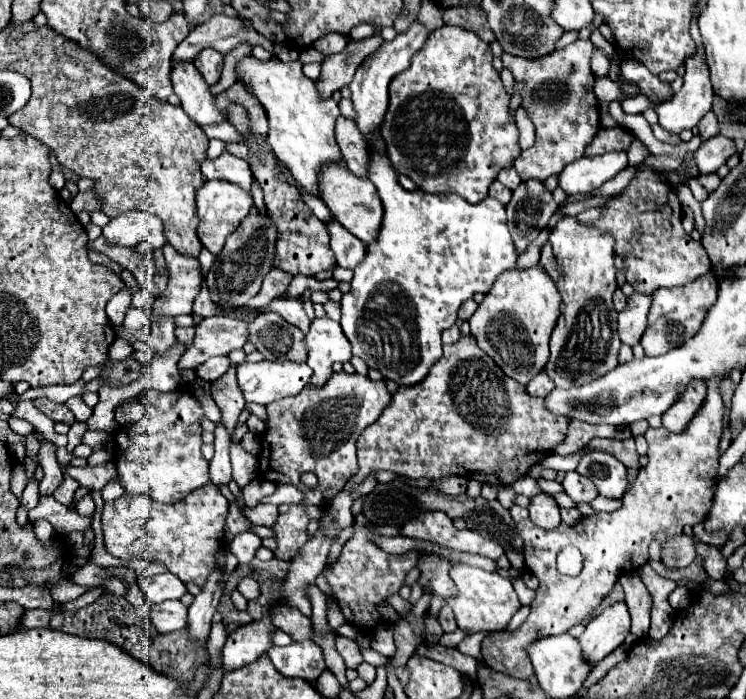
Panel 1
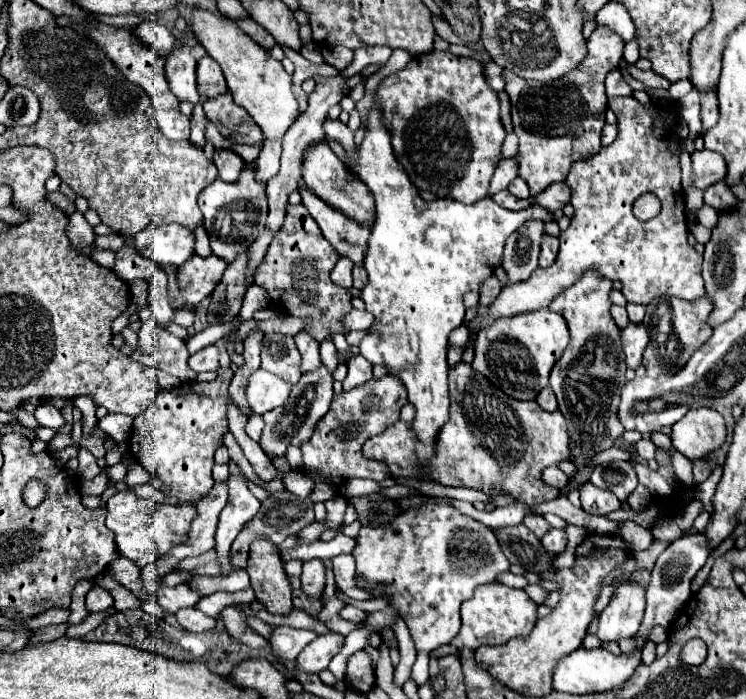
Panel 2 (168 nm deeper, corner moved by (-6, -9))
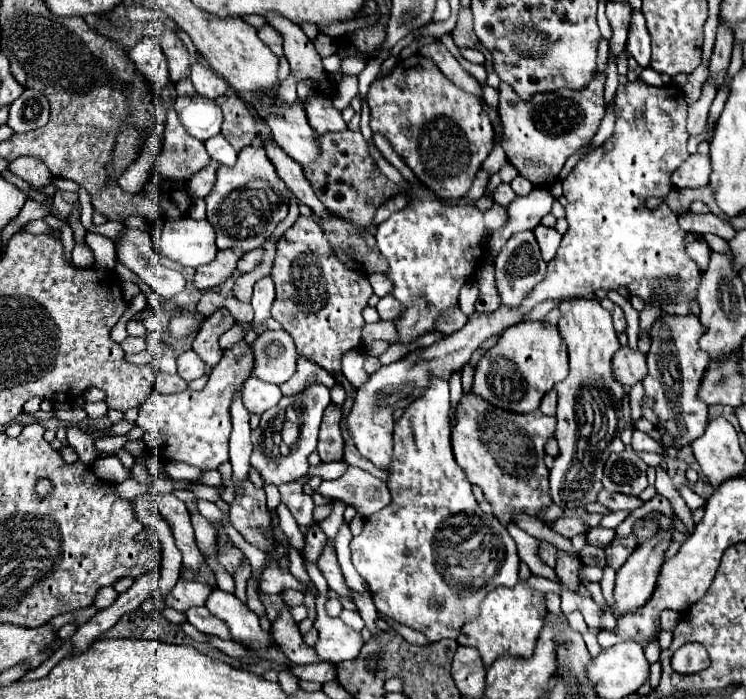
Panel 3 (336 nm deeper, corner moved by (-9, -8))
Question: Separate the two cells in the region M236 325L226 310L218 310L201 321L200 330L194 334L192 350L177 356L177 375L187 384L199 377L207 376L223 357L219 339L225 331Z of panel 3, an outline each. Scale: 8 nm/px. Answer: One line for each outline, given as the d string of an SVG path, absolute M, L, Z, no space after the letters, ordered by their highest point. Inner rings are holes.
M218 310L202 320L200 330L194 334L192 350L205 363L207 376L223 357L223 350L219 345L221 335L234 325L236 321L226 310Z
M193 350L184 351L184 353L178 355L176 363L177 375L181 379L185 379L187 384L206 374L205 363Z

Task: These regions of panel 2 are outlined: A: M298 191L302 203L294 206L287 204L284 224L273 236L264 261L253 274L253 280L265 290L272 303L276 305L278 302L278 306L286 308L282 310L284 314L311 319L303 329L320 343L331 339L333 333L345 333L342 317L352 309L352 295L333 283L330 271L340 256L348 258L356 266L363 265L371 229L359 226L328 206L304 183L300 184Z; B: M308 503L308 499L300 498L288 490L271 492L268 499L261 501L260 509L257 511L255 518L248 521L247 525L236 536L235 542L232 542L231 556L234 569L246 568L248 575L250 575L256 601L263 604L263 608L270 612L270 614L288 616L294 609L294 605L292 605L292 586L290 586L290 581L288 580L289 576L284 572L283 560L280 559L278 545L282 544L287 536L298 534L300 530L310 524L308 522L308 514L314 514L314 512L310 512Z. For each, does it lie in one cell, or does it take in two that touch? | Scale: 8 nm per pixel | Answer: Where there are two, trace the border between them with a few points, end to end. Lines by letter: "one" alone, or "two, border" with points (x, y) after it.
A: two, border (300, 203), (315, 221), (323, 237), (340, 255)
B: two, border (277, 546), (265, 538), (257, 538), (248, 550), (246, 568)

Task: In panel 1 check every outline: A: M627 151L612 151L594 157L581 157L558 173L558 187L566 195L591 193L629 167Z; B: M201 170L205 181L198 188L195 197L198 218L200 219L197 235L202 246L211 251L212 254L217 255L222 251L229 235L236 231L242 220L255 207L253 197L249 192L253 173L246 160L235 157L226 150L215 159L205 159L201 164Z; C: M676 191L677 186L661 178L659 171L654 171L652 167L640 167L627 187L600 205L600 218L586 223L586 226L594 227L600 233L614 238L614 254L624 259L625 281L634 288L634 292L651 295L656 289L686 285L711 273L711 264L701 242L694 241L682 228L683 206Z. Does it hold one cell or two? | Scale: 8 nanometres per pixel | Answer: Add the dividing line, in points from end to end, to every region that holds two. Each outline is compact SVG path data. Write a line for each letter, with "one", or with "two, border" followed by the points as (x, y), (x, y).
A: one
B: two, border (205, 180), (229, 180), (240, 185), (248, 192)
C: one

